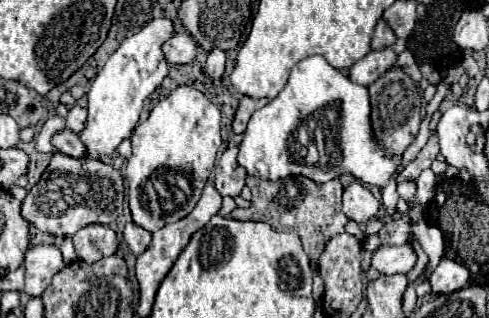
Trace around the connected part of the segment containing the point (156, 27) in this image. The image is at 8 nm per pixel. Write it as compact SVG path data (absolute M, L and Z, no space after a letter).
M165 16L151 20L143 30L135 36L127 38L105 62L101 72L95 76L87 98L89 118L79 134L87 152L83 158L101 158L109 156L117 150L117 146L129 138L139 122L139 114L143 110L143 102L147 96L155 92L155 88L163 82L169 72L167 60L161 52L161 44L173 36L173 22Z

